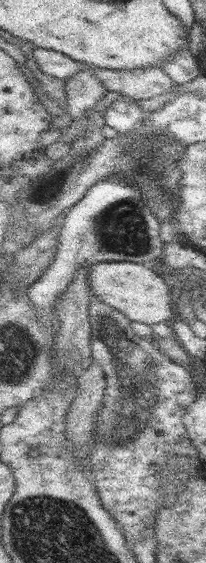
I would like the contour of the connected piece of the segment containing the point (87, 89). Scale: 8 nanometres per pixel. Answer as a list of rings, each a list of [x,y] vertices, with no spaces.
[[[87,66],[82,73],[73,79],[66,80],[68,93],[68,113],[74,120],[85,116],[87,111],[93,110],[108,93],[105,83],[97,74],[94,67]]]

